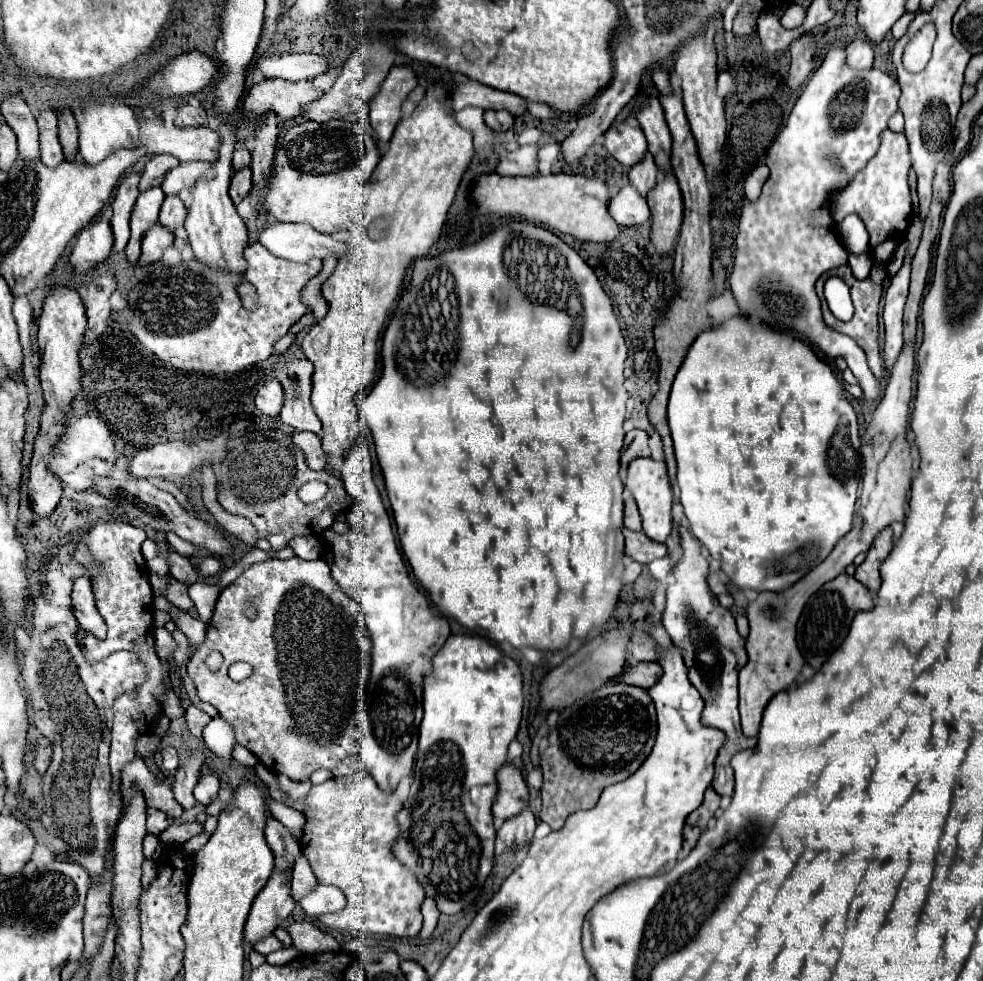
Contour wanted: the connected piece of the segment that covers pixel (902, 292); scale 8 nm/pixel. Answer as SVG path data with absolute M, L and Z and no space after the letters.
M906 262L898 274L892 278L892 284L884 296L884 364L890 372L902 346L902 310L908 296L908 282L910 282L910 262Z

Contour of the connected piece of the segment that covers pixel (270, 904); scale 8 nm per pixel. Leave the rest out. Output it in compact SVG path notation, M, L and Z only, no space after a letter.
M274 872L260 894L254 898L244 924L244 942L254 946L270 936L294 910L290 896L290 872Z

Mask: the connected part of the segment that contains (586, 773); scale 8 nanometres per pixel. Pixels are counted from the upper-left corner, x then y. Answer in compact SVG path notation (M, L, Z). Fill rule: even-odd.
M630 684L604 686L564 710L548 736L548 748L540 760L544 772L540 818L552 830L558 830L570 814L594 808L606 786L626 780L642 766L654 740L656 710L644 688Z

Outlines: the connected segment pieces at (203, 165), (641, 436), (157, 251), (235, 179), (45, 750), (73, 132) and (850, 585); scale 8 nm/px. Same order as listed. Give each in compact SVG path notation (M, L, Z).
M182 162L178 168L170 170L162 182L162 190L166 196L176 196L186 188L192 188L200 176L210 168L208 162Z
M632 430L624 438L624 450L622 450L622 466L626 466L630 460L638 456L650 456L648 448L648 434L644 430Z
M154 224L150 232L142 240L142 254L138 264L148 266L152 262L158 262L162 258L162 252L174 242L174 232L168 228L162 228L162 224Z
M242 168L240 172L236 172L232 176L232 182L230 182L230 198L234 204L240 204L240 200L244 196L248 196L250 188L252 188L252 172L250 168Z
M40 736L36 740L36 754L34 754L34 766L38 766L40 774L44 774L48 770L50 760L52 760L52 744L48 738Z
M70 110L58 114L58 134L64 148L64 160L74 160L78 154L78 128Z
M842 572L834 580L826 582L806 604L800 620L798 620L798 646L806 662L818 670L822 662L828 660L828 656L842 644L842 640L848 634L848 628L852 624L852 618L858 610L870 610L874 606L870 590L864 588L854 576L848 576Z

